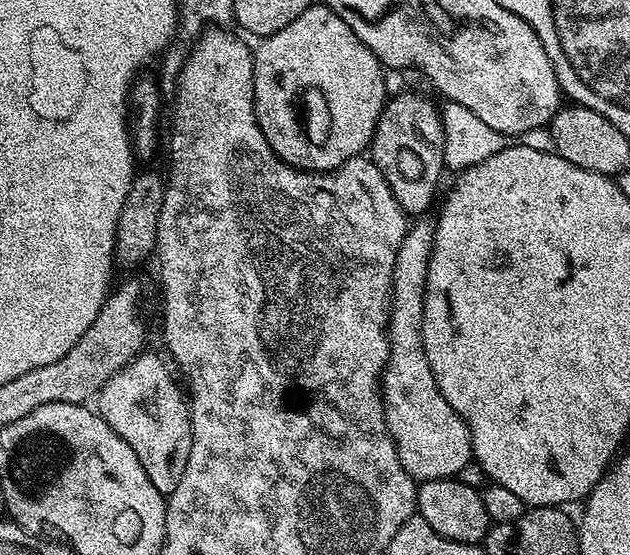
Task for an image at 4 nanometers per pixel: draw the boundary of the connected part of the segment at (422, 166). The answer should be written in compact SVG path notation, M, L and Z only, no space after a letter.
M401 91L387 98L372 137L370 156L378 171L382 171L386 183L390 183L390 191L394 191L394 199L398 199L405 214L424 215L436 197L440 172L446 169L444 132L440 105L420 93L408 92Z

